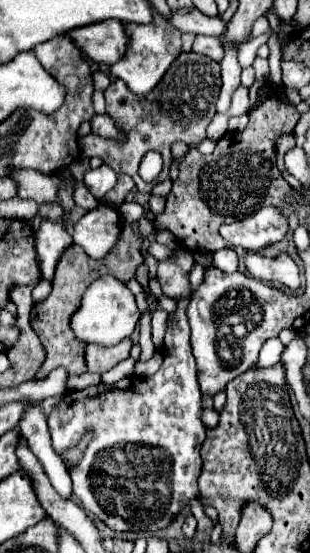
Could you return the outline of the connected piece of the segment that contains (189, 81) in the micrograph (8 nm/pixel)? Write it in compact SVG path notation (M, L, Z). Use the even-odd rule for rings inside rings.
M194 51L180 53L174 65L170 65L166 77L146 95L146 97L134 97L124 81L116 79L110 83L110 87L104 91L106 95L106 113L114 119L114 123L122 129L124 139L122 141L110 141L104 137L88 139L80 137L80 149L86 157L100 157L106 165L110 165L116 173L126 173L134 179L140 193L150 195L154 189L154 183L144 183L138 175L138 165L144 153L158 151L164 157L164 171L156 181L170 179L170 145L178 139L186 141L190 147L198 145L206 139L206 127L216 115L216 99L220 95L222 79L220 79L220 65L212 61L210 57L202 57Z

